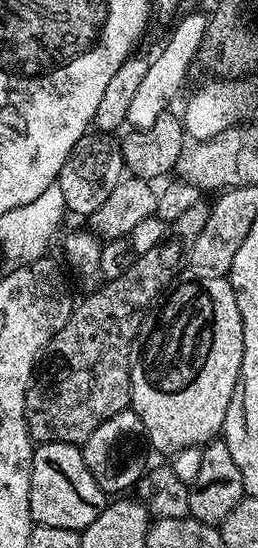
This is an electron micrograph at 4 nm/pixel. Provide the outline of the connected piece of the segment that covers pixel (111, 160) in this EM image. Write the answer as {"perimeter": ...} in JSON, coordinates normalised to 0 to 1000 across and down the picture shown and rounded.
{"perimeter":[[[372,237],[306,252],[291,266],[267,272],[260,296],[236,299],[236,314],[221,321],[221,336],[244,347],[244,369],[271,389],[298,394],[357,396],[399,369],[415,369],[430,347],[473,328],[488,312],[484,290],[469,286],[465,261],[434,246]]]}

